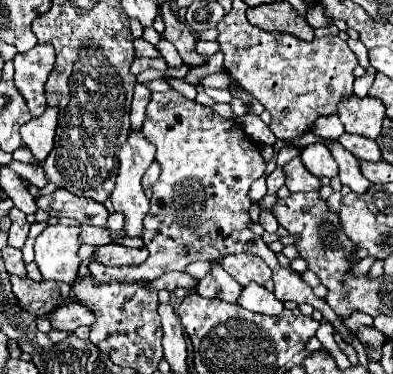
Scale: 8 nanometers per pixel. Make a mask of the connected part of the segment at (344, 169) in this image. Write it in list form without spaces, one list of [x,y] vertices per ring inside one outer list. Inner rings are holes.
[[[327,142],[327,148],[331,150],[331,154],[337,156],[339,162],[339,178],[345,186],[349,186],[355,194],[363,194],[367,188],[371,186],[371,182],[361,174],[359,170],[359,160],[347,152],[339,142]]]

